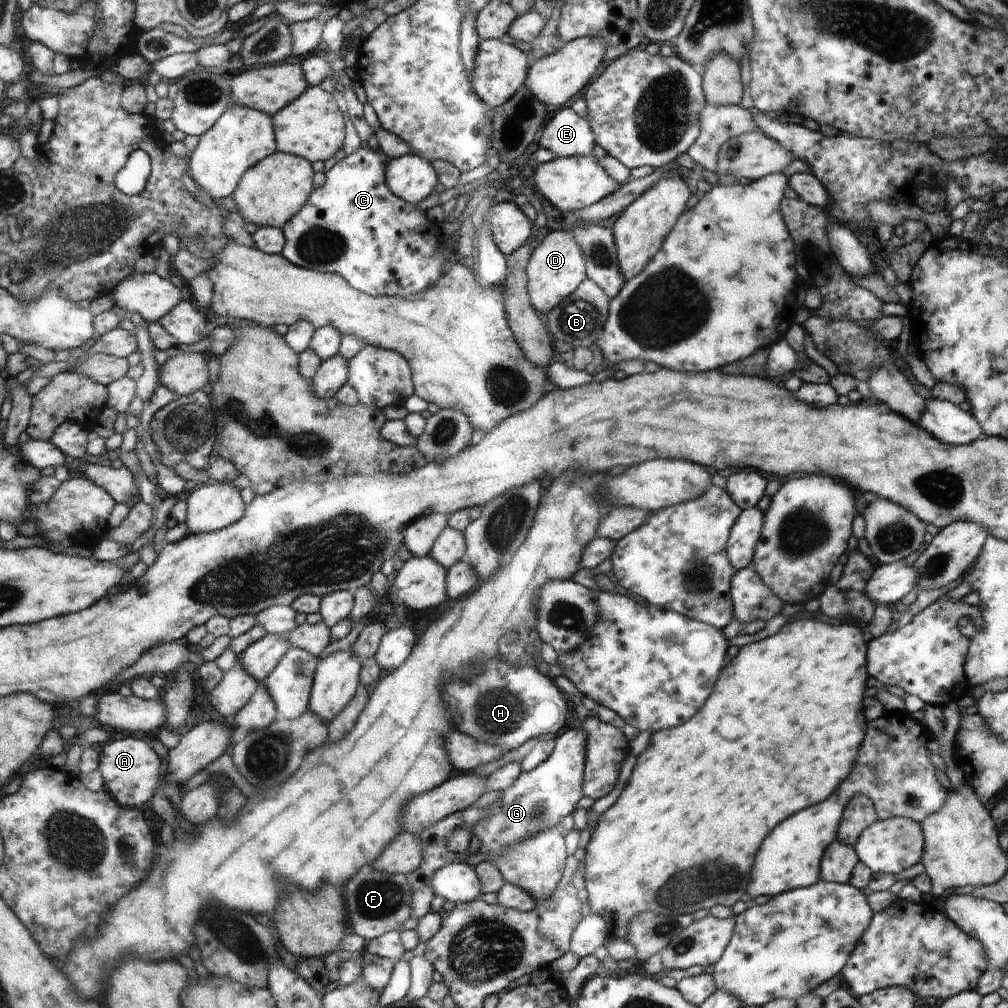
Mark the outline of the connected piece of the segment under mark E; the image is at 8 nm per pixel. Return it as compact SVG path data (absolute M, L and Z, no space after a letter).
M570 107L560 109L548 118L542 131L537 143L558 157L592 154L592 147L596 144L590 124Z

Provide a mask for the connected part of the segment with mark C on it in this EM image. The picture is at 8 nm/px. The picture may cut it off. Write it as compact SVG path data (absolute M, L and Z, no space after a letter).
M367 145L336 161L325 172L325 184L314 189L306 206L281 228L285 236L281 255L292 264L311 271L338 273L355 289L369 295L416 297L436 283L442 276L442 260L438 258L440 233L415 204L402 200L390 190L384 177L387 162L380 150L372 151Z

